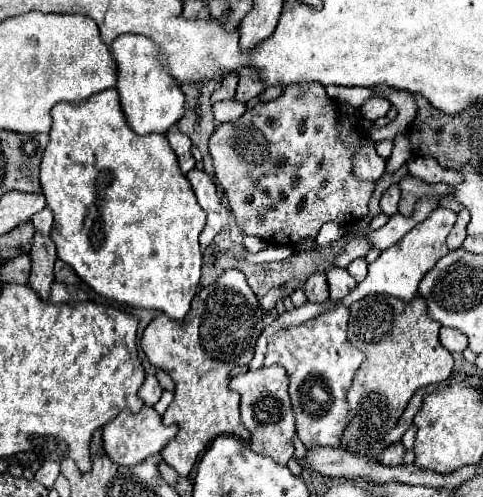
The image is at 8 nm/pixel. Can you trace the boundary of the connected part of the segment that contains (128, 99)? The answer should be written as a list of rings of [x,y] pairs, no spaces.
[[[125,35],[117,37],[117,41],[111,45],[111,51],[119,69],[117,91],[129,127],[137,135],[167,133],[169,127],[173,127],[185,115],[185,95],[179,83],[167,71],[167,65],[161,59],[161,49],[149,37]]]

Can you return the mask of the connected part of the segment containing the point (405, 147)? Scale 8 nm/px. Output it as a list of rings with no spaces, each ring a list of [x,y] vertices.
[[[399,131],[393,143],[395,143],[395,147],[393,147],[391,159],[387,161],[387,171],[385,171],[385,175],[393,175],[393,173],[411,157],[411,141],[409,141],[407,131]]]

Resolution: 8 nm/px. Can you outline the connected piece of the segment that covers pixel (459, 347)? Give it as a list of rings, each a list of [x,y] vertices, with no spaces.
[[[441,327],[439,339],[441,339],[441,345],[451,353],[463,353],[467,349],[467,337],[463,333],[457,333],[455,329]]]

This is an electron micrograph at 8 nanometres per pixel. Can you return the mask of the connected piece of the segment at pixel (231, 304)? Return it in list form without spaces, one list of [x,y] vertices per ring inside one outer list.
[[[229,269],[221,273],[213,285],[203,287],[197,293],[191,311],[183,321],[157,315],[143,331],[143,353],[157,369],[169,371],[175,383],[175,397],[162,416],[162,422],[177,424],[181,431],[165,445],[161,457],[181,477],[191,473],[199,453],[215,437],[233,435],[249,441],[249,433],[239,419],[239,393],[231,393],[229,389],[229,371],[253,359],[255,343],[265,327],[263,317],[265,311],[249,289],[245,275],[237,269]]]

